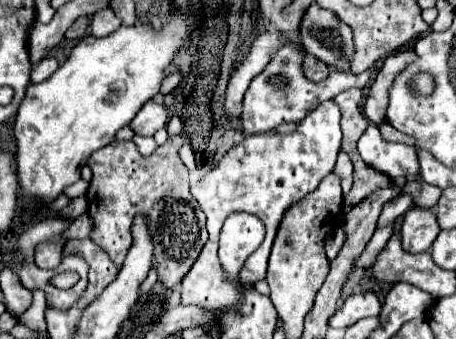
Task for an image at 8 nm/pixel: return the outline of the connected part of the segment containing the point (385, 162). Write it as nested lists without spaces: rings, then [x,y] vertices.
[[[369,123],[367,131],[359,139],[359,155],[367,165],[379,169],[387,177],[411,175],[419,171],[419,161],[413,147],[385,141],[375,123]]]

